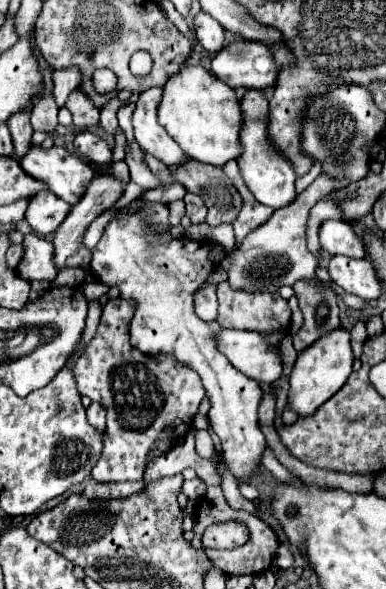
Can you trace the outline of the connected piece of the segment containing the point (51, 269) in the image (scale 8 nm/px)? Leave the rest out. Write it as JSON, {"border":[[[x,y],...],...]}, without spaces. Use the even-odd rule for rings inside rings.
{"border":[[[26,234],[24,238],[24,258],[18,264],[18,274],[26,280],[48,280],[54,282],[58,270],[52,262],[52,242],[36,236]]]}

